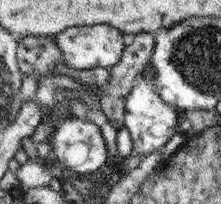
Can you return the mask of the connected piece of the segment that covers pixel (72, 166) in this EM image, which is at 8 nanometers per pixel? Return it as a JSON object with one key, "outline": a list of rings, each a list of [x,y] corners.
{"outline":[[[65,118],[61,125],[55,129],[51,137],[52,152],[61,164],[70,169],[74,175],[88,174],[98,171],[107,161],[107,145],[101,135],[97,124],[78,118]]]}

